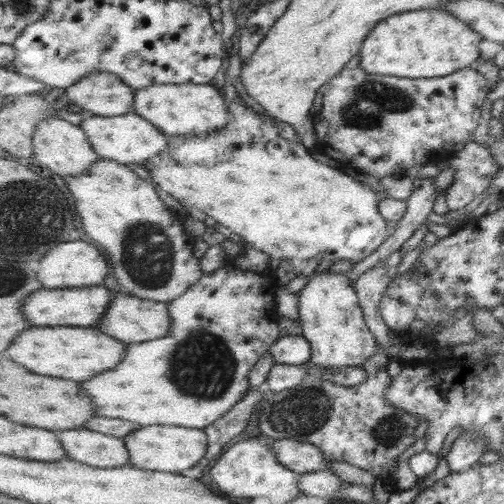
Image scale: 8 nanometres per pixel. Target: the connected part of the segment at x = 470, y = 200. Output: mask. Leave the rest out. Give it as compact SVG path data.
M471 142L454 152L446 161L455 169L453 182L445 190L450 210L461 210L467 204L476 204L501 167L495 162L489 148Z

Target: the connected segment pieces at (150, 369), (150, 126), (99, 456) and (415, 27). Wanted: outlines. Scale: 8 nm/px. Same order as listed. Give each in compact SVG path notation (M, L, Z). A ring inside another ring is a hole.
M244 243L241 256L227 256L220 269L207 273L199 284L192 286L183 296L167 302L173 326L167 336L155 340L131 343L125 360L103 374L97 374L81 383L85 393L93 397L97 416L135 421L141 426L171 425L205 429L216 423L246 397L251 383L249 372L283 336L278 324L276 294L280 285L267 267L270 256Z
M133 112L123 116L88 117L84 114L83 121L79 124L84 128L93 148L103 159L117 161L128 166L142 164L153 156L160 155L167 150L170 144L169 136L165 135L156 124Z
M87 427L58 431L69 458L95 468L130 466L128 444L118 436L89 430Z
M441 9L403 12L389 16L389 19L382 20L380 24L377 24L359 52L361 62L358 68L373 75L381 74L382 76L399 76L409 79L450 76L462 69L472 68L473 64L481 60L479 44L483 40L483 36L477 33L472 26L467 25L464 20L456 18L450 12Z

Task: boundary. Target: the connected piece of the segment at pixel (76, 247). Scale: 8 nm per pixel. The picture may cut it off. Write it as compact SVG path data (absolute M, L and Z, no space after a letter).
M77 240L77 242L67 242L61 244L57 248L53 248L53 252L49 252L49 256L45 256L45 260L41 262L41 266L37 264L37 274L45 288L47 289L70 289L77 286L99 286L105 282L111 262L107 262L107 256L103 256L103 251L99 250L97 245L93 246L93 242Z

